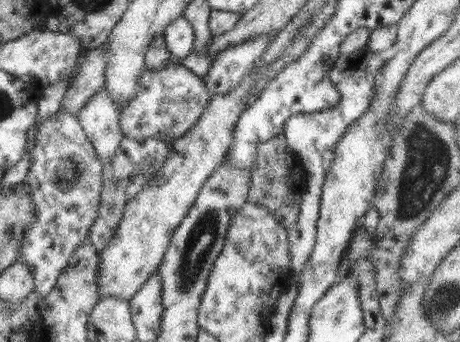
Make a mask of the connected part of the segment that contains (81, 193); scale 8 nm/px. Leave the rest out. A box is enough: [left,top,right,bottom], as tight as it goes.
[17,107,103,297]

